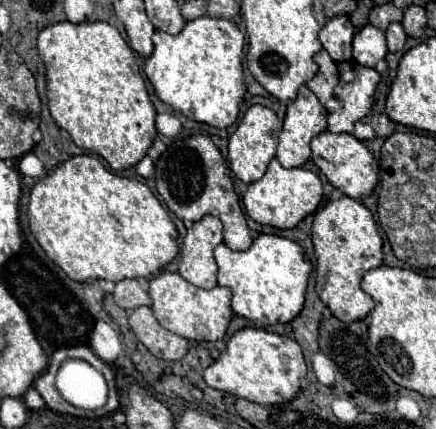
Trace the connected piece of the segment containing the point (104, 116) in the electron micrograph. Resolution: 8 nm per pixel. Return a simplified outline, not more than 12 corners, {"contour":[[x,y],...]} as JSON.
{"contour":[[118,29],[40,31],[54,121],[114,171],[156,137]]}

